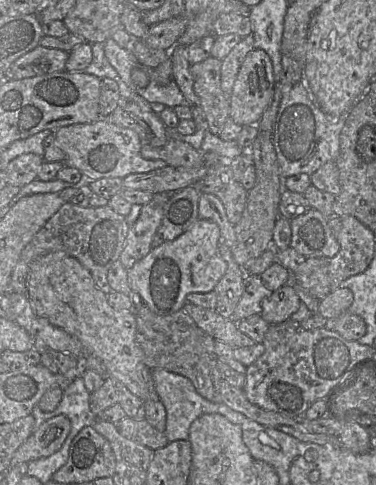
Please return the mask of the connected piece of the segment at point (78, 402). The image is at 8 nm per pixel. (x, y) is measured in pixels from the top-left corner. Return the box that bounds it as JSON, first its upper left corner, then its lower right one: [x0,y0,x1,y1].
[33,377,96,440]

